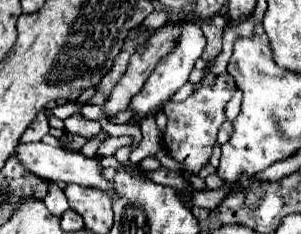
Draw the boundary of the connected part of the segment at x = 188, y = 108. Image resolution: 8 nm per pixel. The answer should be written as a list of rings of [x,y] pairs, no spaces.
[[[223,73],[223,75],[215,77],[213,85],[201,85],[183,103],[165,103],[163,113],[169,119],[169,123],[163,131],[165,151],[169,153],[171,159],[175,159],[181,165],[181,175],[185,179],[197,175],[209,163],[213,145],[217,141],[217,131],[219,131],[221,123],[225,121],[225,105],[231,99],[235,89],[237,87],[235,87],[235,81],[231,79],[231,75]]]

